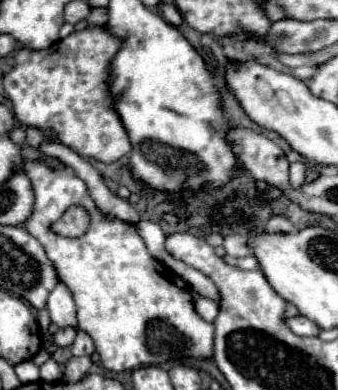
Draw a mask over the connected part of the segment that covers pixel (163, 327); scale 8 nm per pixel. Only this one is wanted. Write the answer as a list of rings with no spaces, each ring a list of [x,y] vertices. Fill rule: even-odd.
[[[27,161],[27,173],[35,191],[35,211],[25,223],[25,229],[45,247],[45,253],[53,261],[59,279],[71,289],[77,303],[79,329],[91,335],[91,339],[95,341],[97,353],[101,355],[101,363],[105,369],[119,373],[143,365],[163,365],[173,357],[181,359],[213,355],[213,325],[197,315],[187,283],[149,255],[135,225],[103,215],[89,197],[85,183],[73,173],[71,167],[65,167],[63,171],[53,171],[45,163]],[[73,205],[85,207],[85,211],[93,217],[93,233],[85,233],[81,237],[63,237],[51,233],[49,225],[61,219],[61,215]]]

